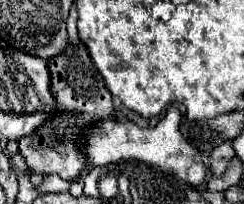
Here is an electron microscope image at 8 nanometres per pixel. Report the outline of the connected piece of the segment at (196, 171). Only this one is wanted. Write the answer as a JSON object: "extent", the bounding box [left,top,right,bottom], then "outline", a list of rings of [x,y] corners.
{"extent":[83,107,209,187],"outline":[[[171,107],[153,129],[141,129],[131,121],[103,121],[101,127],[95,127],[85,135],[83,151],[93,167],[101,167],[121,159],[149,161],[149,165],[157,165],[169,173],[177,173],[177,177],[181,177],[185,183],[197,187],[203,183],[205,173],[209,173],[209,167],[203,165],[201,153],[193,151],[187,141],[181,141],[179,119],[181,119],[179,109]]]}

